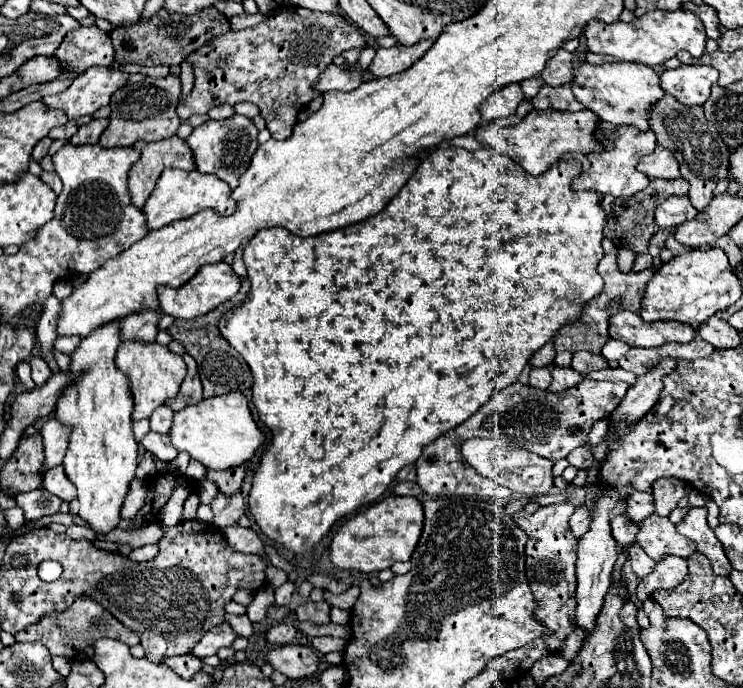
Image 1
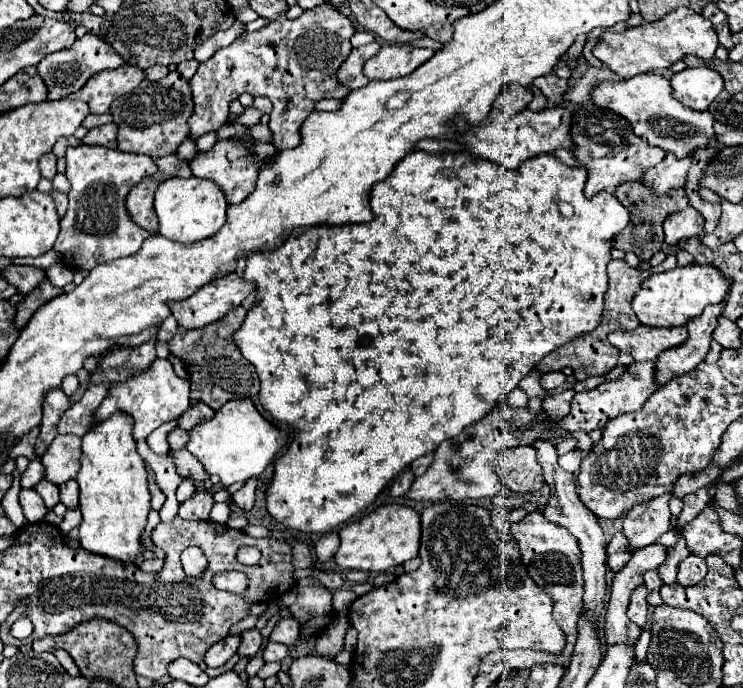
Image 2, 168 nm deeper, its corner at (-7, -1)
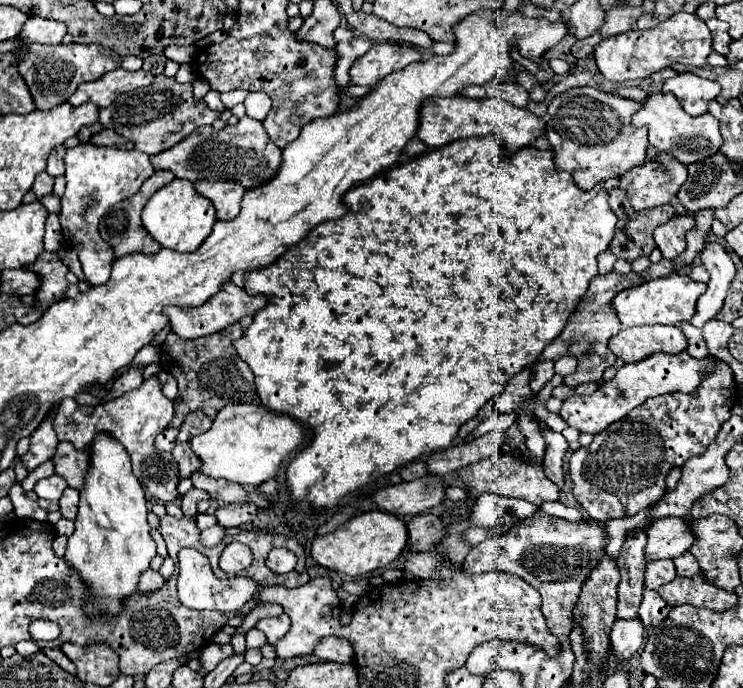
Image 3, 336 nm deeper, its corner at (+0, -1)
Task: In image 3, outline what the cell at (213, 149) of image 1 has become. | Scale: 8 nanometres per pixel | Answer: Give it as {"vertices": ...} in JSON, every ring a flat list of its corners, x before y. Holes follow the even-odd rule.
{"vertices":[[198,179,194,181,194,187,200,195,204,195,206,199,210,199,216,207,216,215,218,219,234,219,240,211,240,199,244,195,244,187,242,183,236,181,204,181]]}

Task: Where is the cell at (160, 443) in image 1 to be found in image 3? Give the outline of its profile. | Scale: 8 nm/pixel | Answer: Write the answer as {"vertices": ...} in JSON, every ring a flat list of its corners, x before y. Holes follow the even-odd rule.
{"vertices":[[196,471,192,477,194,487,204,489,210,493,212,499,218,499,222,503,238,503,238,501,252,501,258,507,268,507,270,503,260,495,260,493,246,493,238,483,228,483,224,479,212,479,200,471]]}

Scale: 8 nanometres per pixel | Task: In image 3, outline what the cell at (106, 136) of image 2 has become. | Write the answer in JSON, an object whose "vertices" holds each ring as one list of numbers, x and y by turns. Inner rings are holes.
{"vertices":[[102,129,92,135,90,139,92,145,106,145,106,147,116,147,116,149,132,149,132,143,128,143,124,137,120,137,116,131]]}

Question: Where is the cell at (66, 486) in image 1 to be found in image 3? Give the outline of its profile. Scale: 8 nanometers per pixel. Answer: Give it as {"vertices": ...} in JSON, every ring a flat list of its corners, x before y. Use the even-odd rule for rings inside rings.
{"vertices":[[68,487,60,497,60,513,66,519,74,519,76,511,78,511,78,491]]}

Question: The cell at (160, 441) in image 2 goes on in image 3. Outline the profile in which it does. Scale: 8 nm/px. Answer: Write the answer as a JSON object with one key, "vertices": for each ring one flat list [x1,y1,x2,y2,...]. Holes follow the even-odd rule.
{"vertices":[[234,323,218,331,216,335,208,335,204,339,180,339,174,331,168,333,162,345,160,365,164,371,176,377,178,393,182,397,182,401,176,405,174,419,170,421,168,427,178,429,186,413,198,411,198,409,204,411,210,419,214,419,218,411,228,403,256,403,258,405,254,375,250,367,240,359,236,349,232,347,232,341,240,339,240,335,242,335,240,323]]}

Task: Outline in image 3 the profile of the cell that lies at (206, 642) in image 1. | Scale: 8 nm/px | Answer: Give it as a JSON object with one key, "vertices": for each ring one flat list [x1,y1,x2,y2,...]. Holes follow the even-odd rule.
{"vertices":[[208,643,206,647,204,647,204,651,202,651,202,655,200,655,200,663,202,663,202,667,206,669,206,671,214,671,214,667,222,661,222,659,226,659,228,655,232,655,234,653,234,649,232,649,232,645,228,643,228,645,218,645,218,643]]}

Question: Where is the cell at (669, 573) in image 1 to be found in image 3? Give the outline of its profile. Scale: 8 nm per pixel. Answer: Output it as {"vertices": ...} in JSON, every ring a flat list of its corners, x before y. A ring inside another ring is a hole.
{"vertices":[[688,551,684,555,680,555,680,557,676,557,674,565,676,565,676,571,678,571,680,577,694,577,694,575,700,573,700,567,698,567,696,559]]}

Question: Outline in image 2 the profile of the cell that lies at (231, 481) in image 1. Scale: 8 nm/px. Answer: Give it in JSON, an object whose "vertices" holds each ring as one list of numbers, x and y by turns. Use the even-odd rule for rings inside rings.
{"vertices":[[249,479,245,483,243,489,239,489,231,499,235,501,235,505,243,511,251,511,255,505,255,489,257,489,257,479]]}

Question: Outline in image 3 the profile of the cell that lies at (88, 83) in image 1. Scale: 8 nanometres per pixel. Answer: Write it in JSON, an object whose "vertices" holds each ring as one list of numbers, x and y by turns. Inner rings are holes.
{"vertices":[[114,69,106,73,104,77,82,83,74,95,68,99,70,105,82,105,82,103,94,103,98,107,108,107,118,95,132,91,136,87,146,87,152,83,152,73,146,73,144,69,140,71,126,71,126,69]]}

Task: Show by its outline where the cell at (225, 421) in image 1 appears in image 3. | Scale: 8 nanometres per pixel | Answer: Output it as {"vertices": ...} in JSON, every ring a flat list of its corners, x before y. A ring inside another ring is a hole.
{"vertices":[[230,403,216,415,206,433,190,439,190,447,200,457,204,475,256,487,276,475,280,463,300,445,302,437,302,427,292,417,270,413,252,403]]}

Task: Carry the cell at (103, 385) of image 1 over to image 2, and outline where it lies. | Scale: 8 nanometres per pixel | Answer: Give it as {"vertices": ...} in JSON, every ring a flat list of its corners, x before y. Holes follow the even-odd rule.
{"vertices":[[115,413,83,437,81,469,77,475,81,487,79,509,83,513,79,541,85,551,137,565,143,557,141,533,151,511,151,493,147,487,145,461,137,453,131,431,133,419,125,413]]}

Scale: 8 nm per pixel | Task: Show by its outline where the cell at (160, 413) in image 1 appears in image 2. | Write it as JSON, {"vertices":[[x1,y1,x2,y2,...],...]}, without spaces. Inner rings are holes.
{"vertices":[[175,429,169,433,169,445,173,451,179,451,179,449,185,449,187,447,187,439,189,439,189,433,183,431,183,429]]}

